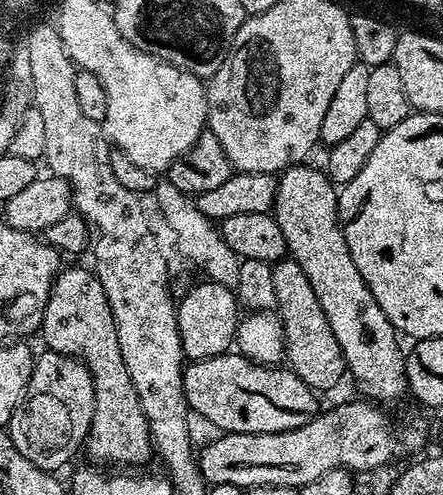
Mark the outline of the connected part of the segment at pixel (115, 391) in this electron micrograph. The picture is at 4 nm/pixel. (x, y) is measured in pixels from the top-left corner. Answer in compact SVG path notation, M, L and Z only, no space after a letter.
M68 266L53 279L39 338L45 341L45 350L78 358L89 370L95 392L95 412L87 439L87 451L94 458L90 459L106 467L113 466L109 468L144 467L141 465L155 454L153 437L149 434L149 424L141 401L129 379L127 364L123 362L123 352L119 348L119 336L109 301L92 269Z

